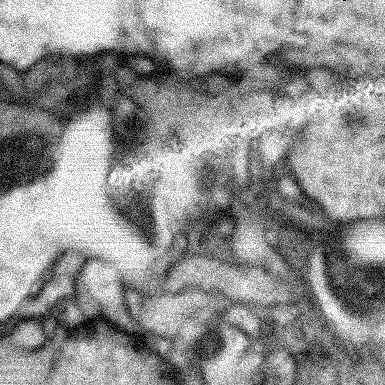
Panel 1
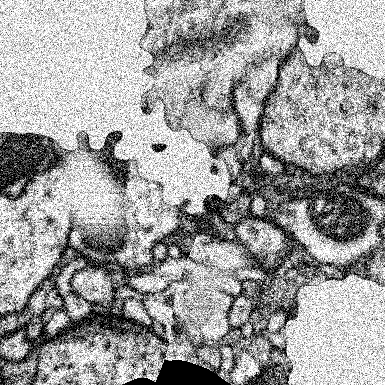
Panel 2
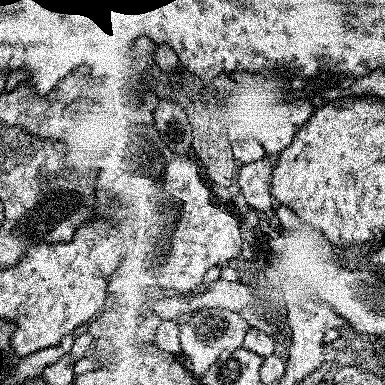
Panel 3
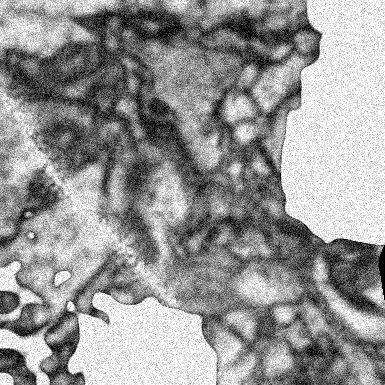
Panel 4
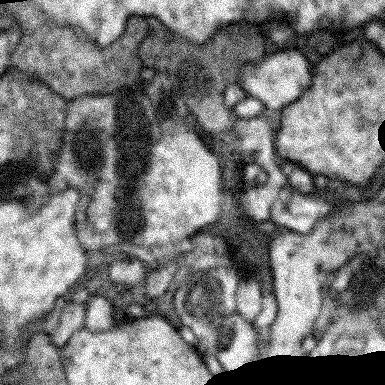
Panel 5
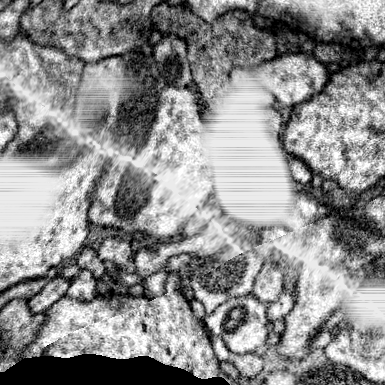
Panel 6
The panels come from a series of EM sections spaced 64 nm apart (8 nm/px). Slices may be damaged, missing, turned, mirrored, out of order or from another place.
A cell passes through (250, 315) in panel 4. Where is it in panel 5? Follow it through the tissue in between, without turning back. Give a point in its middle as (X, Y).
(248, 294)

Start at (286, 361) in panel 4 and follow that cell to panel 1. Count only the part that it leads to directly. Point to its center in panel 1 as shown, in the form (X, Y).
(276, 360)

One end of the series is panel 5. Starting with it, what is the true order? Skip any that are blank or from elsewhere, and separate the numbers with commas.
5, 6, 3, 2, 1, 4

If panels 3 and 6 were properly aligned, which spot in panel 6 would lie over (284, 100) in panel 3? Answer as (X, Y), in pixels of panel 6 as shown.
(301, 56)

